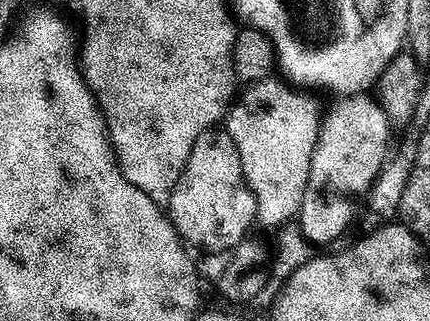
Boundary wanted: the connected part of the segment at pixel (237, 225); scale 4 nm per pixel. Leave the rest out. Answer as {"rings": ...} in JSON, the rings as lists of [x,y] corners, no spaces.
{"rings":[[[215,126],[196,138],[196,146],[192,146],[192,154],[188,154],[188,162],[170,195],[168,215],[187,245],[195,244],[210,252],[233,250],[251,235],[250,227],[255,227],[258,219],[256,200],[242,173],[236,142],[221,127]]]}

